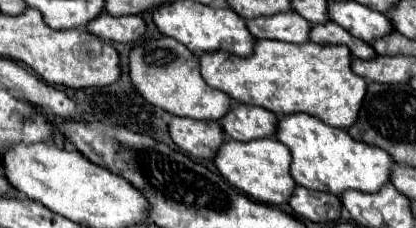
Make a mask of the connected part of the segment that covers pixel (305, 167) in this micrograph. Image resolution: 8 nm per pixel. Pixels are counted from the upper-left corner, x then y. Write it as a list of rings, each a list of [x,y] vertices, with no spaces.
[[[291,113],[279,117],[275,127],[275,139],[287,145],[287,149],[291,151],[289,173],[293,181],[301,187],[315,191],[341,195],[347,189],[357,189],[365,193],[375,193],[387,183],[389,171],[393,167],[393,159],[383,149],[355,141],[345,129],[325,125],[323,121],[307,113]]]

